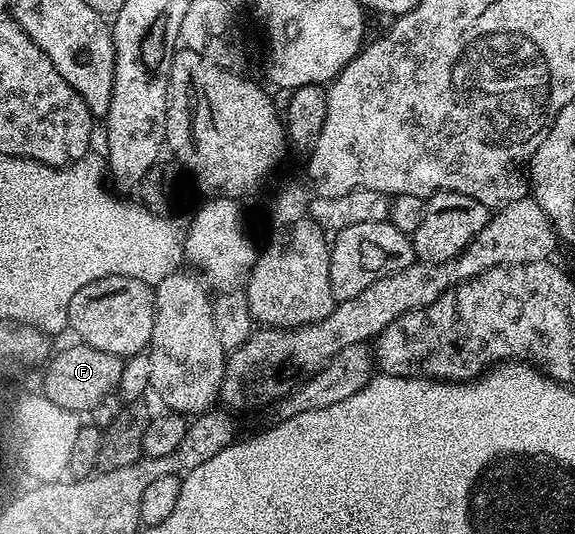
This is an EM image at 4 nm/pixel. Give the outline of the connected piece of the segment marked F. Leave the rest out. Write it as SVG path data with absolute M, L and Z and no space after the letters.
M84 344L71 346L68 350L57 354L50 359L51 367L48 368L47 375L43 378L43 387L41 387L47 401L51 402L54 407L84 412L83 410L93 409L98 402L105 401L107 394L116 393L125 365L122 357L98 351L97 348Z

